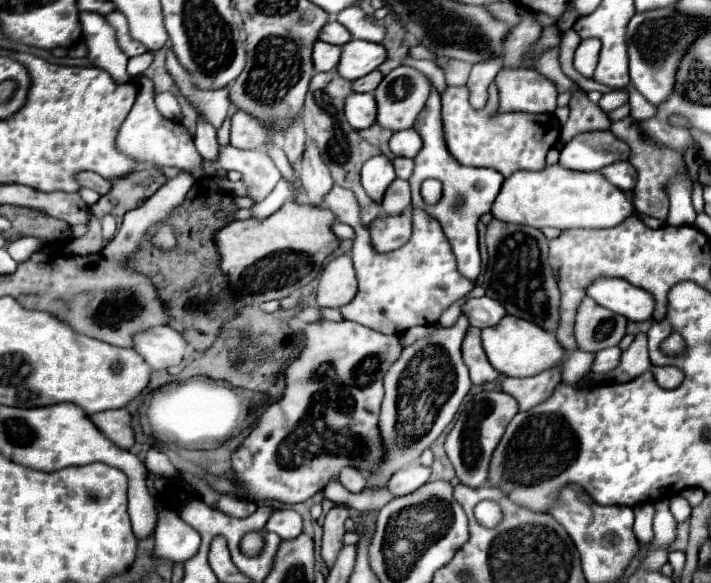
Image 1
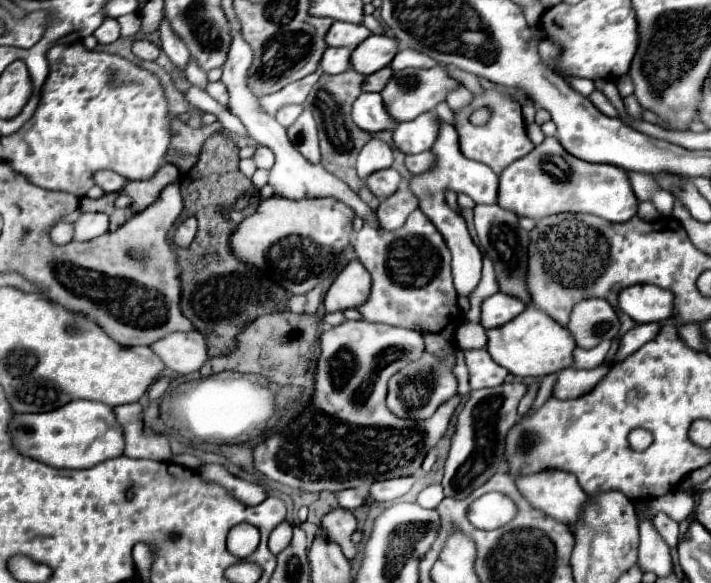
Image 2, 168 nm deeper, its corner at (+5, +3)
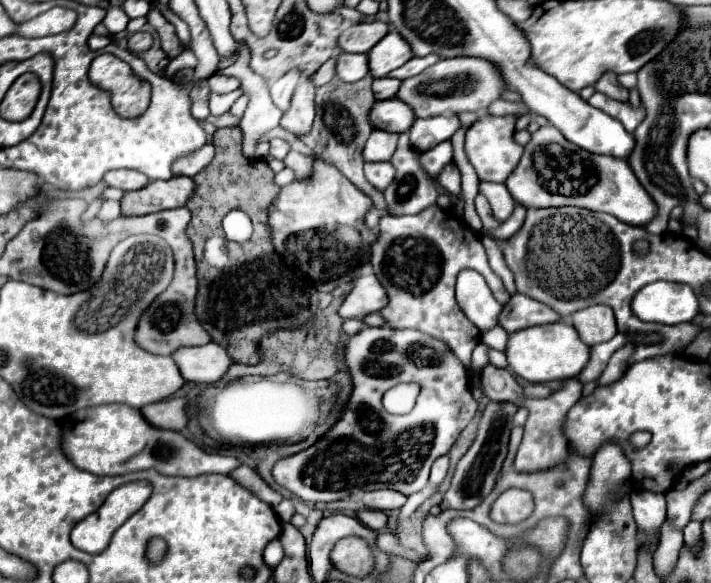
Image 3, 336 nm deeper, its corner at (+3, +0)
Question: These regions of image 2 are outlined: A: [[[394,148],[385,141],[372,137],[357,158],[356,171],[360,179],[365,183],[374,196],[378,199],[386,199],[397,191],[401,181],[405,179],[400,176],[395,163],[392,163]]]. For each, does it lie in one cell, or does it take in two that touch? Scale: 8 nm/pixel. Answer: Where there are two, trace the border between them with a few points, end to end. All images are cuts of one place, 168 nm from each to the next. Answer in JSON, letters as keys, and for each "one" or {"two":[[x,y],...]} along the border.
{"A":{"two":[[394,166],[375,170],[364,179]]}}

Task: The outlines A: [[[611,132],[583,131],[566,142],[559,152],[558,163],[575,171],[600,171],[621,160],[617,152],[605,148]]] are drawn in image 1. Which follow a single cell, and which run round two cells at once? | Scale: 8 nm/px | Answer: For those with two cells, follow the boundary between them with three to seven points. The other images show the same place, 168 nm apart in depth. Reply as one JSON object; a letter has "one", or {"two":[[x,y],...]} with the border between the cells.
{"A":"one"}

